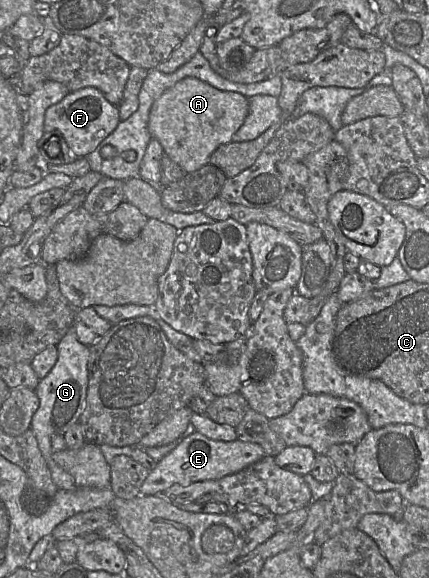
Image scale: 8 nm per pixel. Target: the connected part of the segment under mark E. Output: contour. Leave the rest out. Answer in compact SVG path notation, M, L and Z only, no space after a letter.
M196 431L183 438L171 452L156 463L143 482L140 495L162 495L173 485L189 485L198 481L220 479L241 471L264 456L266 454L259 444L237 439L213 440Z

